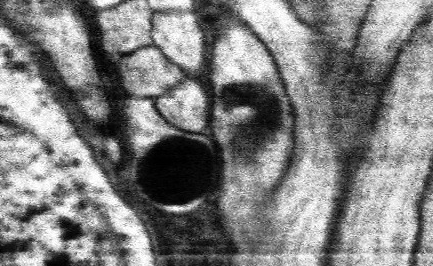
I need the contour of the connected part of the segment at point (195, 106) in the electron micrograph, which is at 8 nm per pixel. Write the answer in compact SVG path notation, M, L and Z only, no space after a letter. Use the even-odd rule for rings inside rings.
M184 79L156 99L156 109L174 127L208 135L208 93L200 81Z

